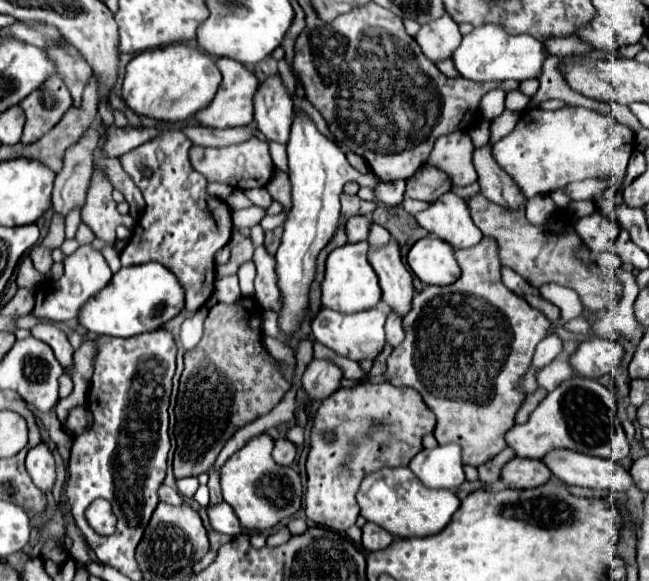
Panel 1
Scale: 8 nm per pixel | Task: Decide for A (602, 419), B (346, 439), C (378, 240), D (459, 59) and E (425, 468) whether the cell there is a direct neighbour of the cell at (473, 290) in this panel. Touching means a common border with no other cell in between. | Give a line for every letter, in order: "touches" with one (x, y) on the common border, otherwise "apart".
A: touches (504, 433)
B: touches (421, 399)
C: apart
D: apart
E: touches (459, 447)

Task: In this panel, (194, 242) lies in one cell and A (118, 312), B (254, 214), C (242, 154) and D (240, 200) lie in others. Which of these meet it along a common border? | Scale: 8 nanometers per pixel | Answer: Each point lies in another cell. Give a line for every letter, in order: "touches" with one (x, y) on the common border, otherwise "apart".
A: touches (167, 269)
B: touches (232, 220)
C: touches (193, 166)
D: touches (228, 206)

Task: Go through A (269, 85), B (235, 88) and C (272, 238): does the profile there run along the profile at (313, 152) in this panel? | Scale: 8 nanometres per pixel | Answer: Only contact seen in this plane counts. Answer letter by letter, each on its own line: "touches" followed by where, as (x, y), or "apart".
A: touches (290, 127)
B: apart
C: touches (280, 240)

